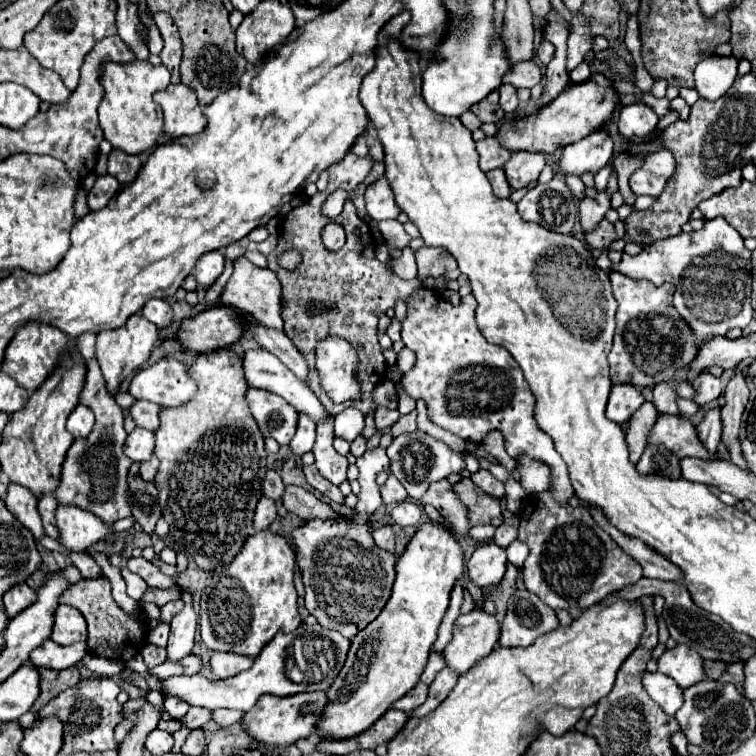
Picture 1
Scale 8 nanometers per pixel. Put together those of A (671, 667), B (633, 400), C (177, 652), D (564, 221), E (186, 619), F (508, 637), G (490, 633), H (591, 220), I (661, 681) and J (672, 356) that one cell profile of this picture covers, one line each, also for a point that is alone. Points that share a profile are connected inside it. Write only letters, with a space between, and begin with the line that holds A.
A
B
C E
D
F
G
H
I
J

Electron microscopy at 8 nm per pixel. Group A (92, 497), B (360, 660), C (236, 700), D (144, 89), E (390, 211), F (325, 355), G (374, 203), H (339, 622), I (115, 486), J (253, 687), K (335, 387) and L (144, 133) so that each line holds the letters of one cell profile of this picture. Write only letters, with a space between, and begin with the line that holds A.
A I
B
C J
D L
E G
F K
H

